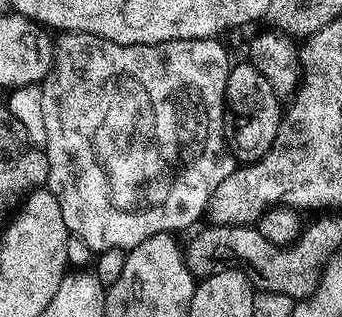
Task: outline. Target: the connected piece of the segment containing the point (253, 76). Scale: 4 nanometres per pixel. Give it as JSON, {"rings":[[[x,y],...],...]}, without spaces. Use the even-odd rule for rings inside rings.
{"rings":[[[232,63],[231,73],[225,86],[225,131],[227,147],[231,155],[239,162],[260,160],[273,146],[273,138],[277,138],[281,119],[281,98],[269,86],[265,74],[257,70],[251,63]]]}

